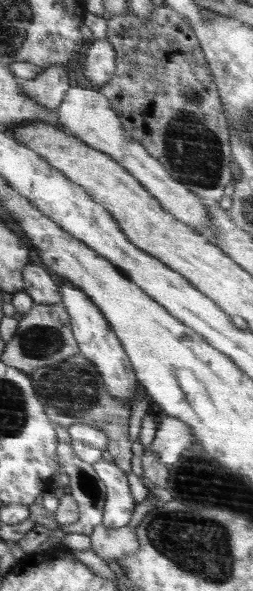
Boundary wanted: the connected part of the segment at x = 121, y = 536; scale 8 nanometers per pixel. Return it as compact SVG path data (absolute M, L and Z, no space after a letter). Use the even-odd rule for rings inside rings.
M101 524L93 528L92 534L89 537L91 542L90 548L105 561L107 559L114 559L117 562L121 562L126 555L132 555L132 553L135 553L140 548L136 528L129 525L115 529Z

